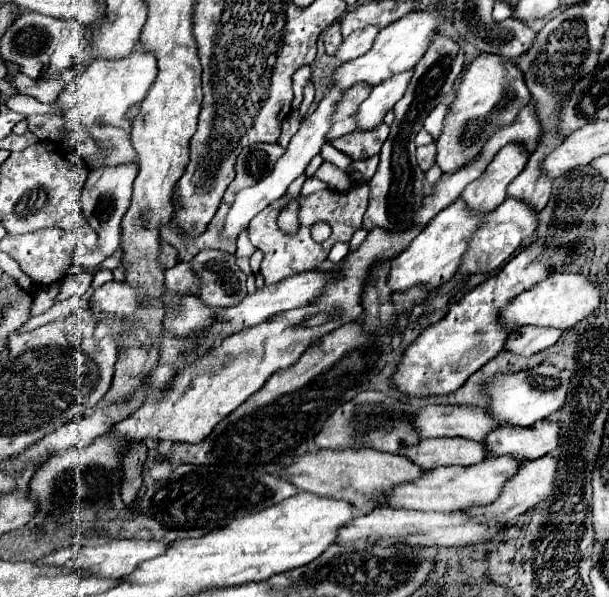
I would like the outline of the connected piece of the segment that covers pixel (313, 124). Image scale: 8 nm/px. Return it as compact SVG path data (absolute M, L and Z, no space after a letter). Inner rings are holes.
M328 88L328 94L326 94L324 100L318 104L318 110L300 124L300 130L292 136L292 140L290 140L284 156L278 158L278 162L274 164L272 172L270 172L266 178L262 178L256 186L244 188L244 190L240 190L240 192L236 194L236 200L234 200L230 212L228 212L226 222L224 222L224 228L222 228L222 238L226 238L226 240L238 238L240 232L244 232L244 230L248 228L250 220L252 220L258 212L262 212L272 200L278 200L278 198L288 190L288 186L306 170L308 162L320 152L322 144L326 142L324 136L326 136L326 132L328 132L328 128L330 128L330 124L332 124L332 122L330 122L330 116L332 116L332 110L336 108L336 102L340 100L342 94L344 94L344 92L336 92L336 88Z

